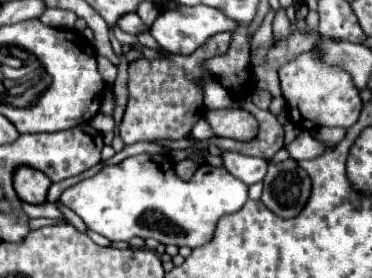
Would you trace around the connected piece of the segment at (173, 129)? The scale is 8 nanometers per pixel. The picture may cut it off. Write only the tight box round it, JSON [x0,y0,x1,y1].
[119,31,231,144]

